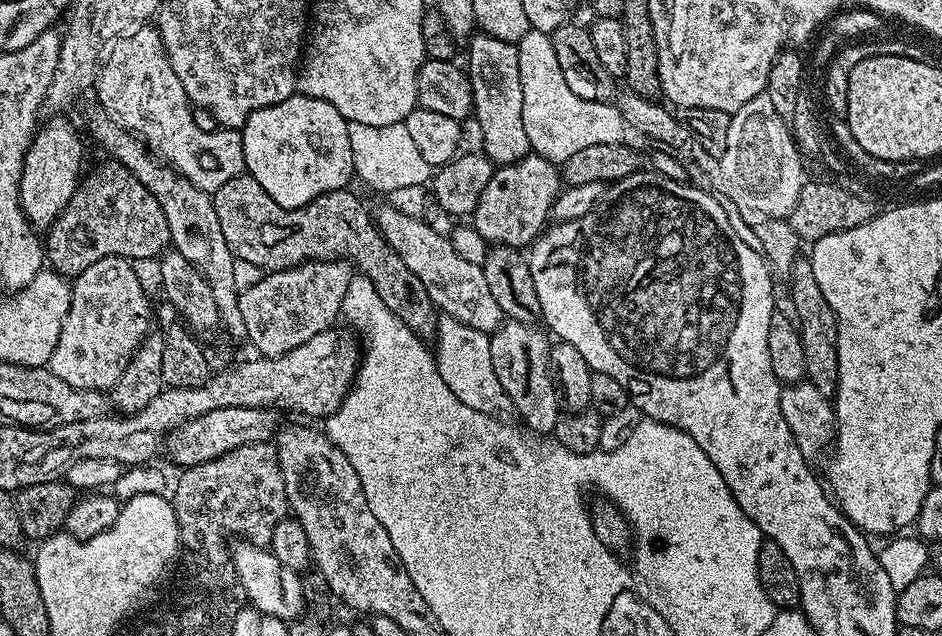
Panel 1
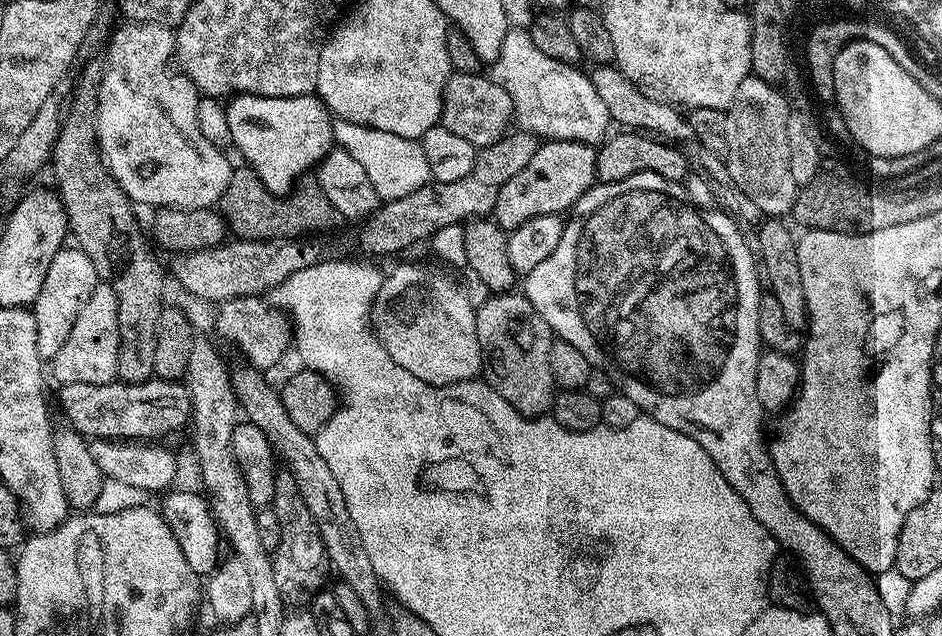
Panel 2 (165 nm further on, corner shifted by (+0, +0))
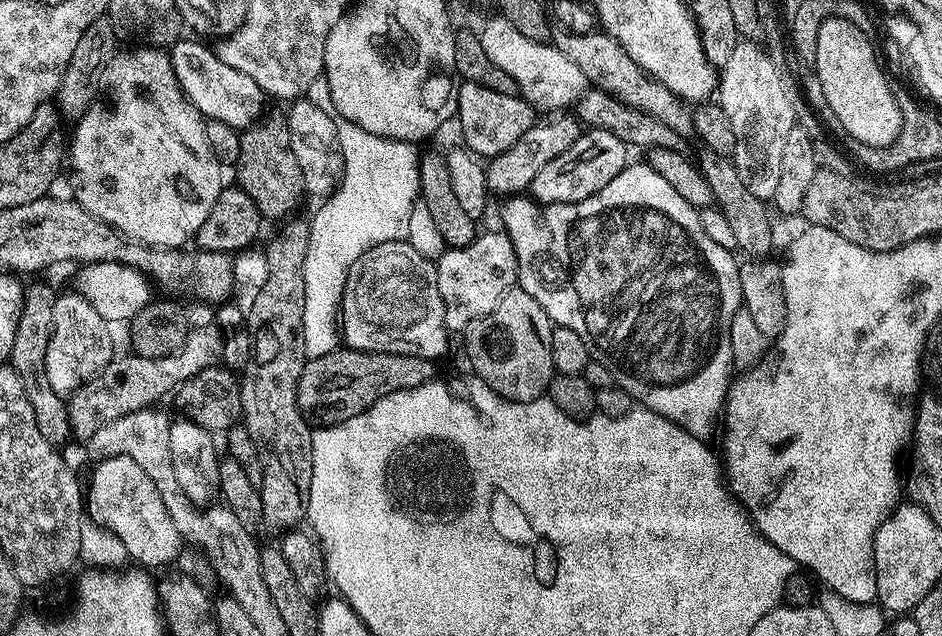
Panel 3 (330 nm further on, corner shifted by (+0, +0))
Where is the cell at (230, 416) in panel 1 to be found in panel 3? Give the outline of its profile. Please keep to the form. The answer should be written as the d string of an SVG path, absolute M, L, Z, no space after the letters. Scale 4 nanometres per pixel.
M339 347L305 360L302 378L298 378L300 412L316 426L343 424L365 412L374 401L386 398L386 394L420 386L437 375L437 365L433 361L414 354L363 352L357 348Z

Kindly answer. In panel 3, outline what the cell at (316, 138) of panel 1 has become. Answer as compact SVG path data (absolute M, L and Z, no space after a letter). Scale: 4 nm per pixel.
M181 38L171 45L170 55L172 69L178 78L180 89L188 95L188 101L200 111L201 116L226 122L226 126L243 130L251 128L254 122L265 115L266 97L258 82L254 82L250 74L242 74L242 70L226 66L226 62L222 62L222 58L218 58L211 47L207 48L196 40Z

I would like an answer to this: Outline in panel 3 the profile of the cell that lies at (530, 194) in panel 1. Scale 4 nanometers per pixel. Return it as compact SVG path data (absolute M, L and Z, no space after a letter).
M589 127L581 131L580 137L570 146L570 150L558 154L551 162L546 162L530 189L531 199L541 206L549 204L577 204L602 190L606 182L618 178L621 170L630 163L630 148L604 128Z

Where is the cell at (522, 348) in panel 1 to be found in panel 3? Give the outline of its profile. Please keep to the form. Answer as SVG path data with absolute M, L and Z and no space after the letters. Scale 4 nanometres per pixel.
M519 286L511 287L497 302L497 308L492 313L478 317L476 321L470 321L462 332L464 348L468 351L469 362L472 363L471 371L479 376L482 382L486 382L486 386L490 386L490 390L494 390L502 398L514 402L541 399L547 393L554 375L552 355L548 349L553 327L546 310L542 310L542 306L538 306L538 302L534 302L534 298L530 298L530 294L526 294Z

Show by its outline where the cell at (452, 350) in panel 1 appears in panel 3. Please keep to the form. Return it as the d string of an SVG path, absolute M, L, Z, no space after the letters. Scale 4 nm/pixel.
M407 240L382 242L348 271L344 297L340 299L338 309L338 324L342 329L343 343L350 348L363 352L389 352L390 354L414 354L418 358L426 358L433 362L439 361L439 356L448 352L448 337L450 331L446 322L446 308L442 294L439 293L437 265L433 261L418 254Z

